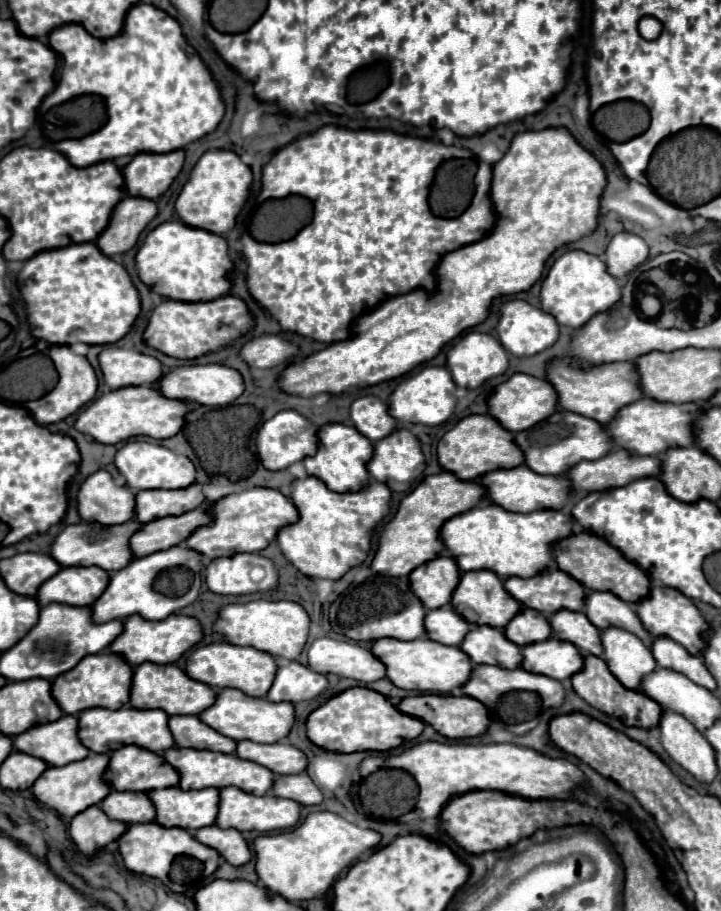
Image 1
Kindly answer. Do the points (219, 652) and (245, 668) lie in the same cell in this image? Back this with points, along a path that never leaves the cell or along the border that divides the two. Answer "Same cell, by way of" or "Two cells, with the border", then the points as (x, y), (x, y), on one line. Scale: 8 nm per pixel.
Same cell, by way of (230, 652)

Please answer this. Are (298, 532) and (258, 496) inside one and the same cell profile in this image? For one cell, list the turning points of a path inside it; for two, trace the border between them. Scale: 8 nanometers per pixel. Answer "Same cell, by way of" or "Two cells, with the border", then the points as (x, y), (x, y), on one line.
Two cells, with the border (275, 543), (278, 530), (281, 530), (282, 526), (298, 521), (298, 511), (290, 502), (290, 496)

